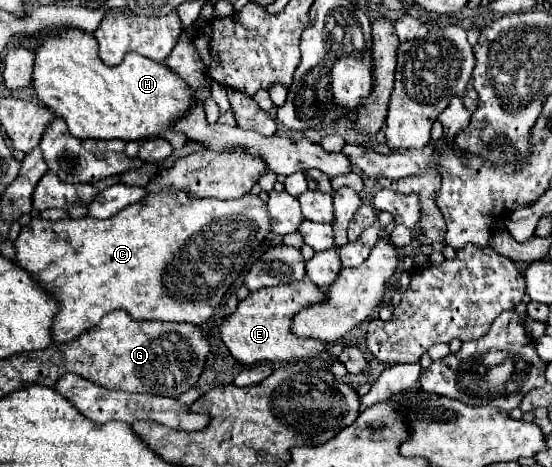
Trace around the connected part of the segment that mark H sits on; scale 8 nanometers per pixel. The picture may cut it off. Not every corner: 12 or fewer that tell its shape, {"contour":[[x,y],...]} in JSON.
{"contour":[[94,36],[36,48],[34,88],[80,140],[160,136],[194,104],[166,64]]}

